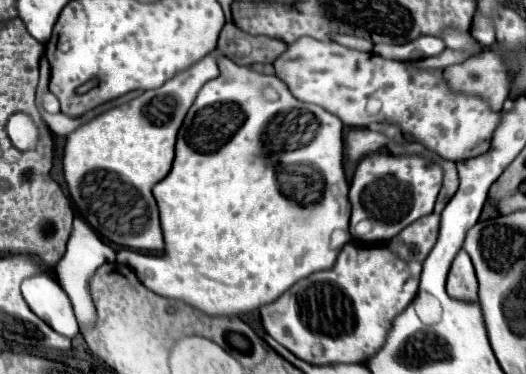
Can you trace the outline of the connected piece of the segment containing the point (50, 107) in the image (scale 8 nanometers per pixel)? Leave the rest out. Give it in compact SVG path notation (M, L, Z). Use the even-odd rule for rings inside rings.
M46 91L44 97L42 97L42 109L46 113L58 113L60 111L60 103L56 95L52 95L50 91Z

